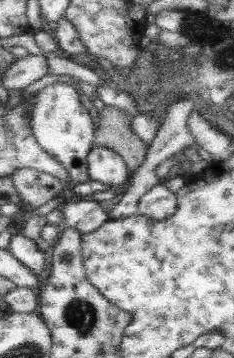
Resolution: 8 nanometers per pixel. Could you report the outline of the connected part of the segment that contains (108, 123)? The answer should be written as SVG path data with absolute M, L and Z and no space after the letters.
M106 106L95 113L97 119L96 144L108 146L118 152L128 164L131 172L144 165L150 145L139 138L133 126L131 117L117 106Z

